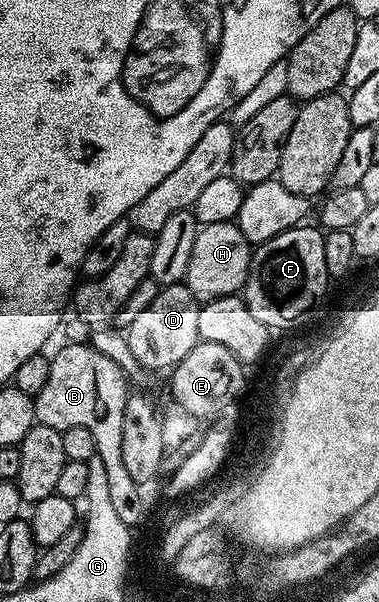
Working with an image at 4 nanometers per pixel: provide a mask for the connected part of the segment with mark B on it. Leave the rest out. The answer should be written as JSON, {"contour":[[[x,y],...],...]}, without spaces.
{"contour":[[[91,344],[68,345],[60,349],[52,357],[48,365],[48,378],[40,390],[35,390],[34,400],[36,403],[36,419],[39,424],[46,427],[54,427],[58,430],[69,429],[70,427],[86,427],[90,435],[94,435],[96,444],[96,456],[102,458],[105,463],[106,479],[110,483],[110,500],[114,512],[122,518],[122,523],[129,527],[137,527],[144,521],[144,512],[150,507],[144,495],[140,493],[140,485],[134,483],[130,476],[130,470],[122,459],[122,415],[126,415],[126,399],[130,392],[128,386],[129,374],[114,359],[102,355],[102,351],[93,349]]]}

